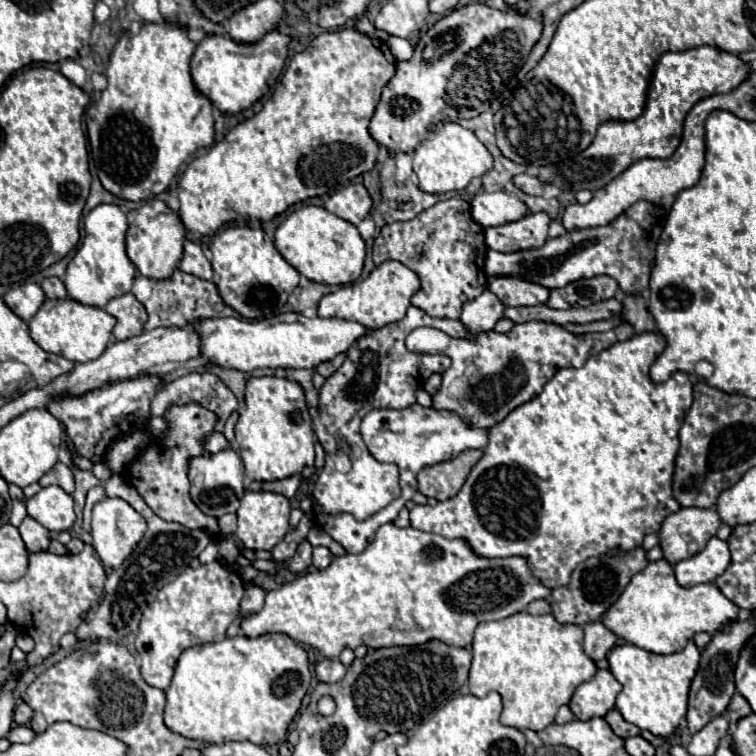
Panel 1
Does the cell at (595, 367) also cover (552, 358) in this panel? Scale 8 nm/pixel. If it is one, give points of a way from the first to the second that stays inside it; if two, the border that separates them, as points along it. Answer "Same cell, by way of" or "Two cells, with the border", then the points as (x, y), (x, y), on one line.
Two cells, with the border (545, 385), (558, 370), (571, 367), (581, 368), (592, 356), (597, 356), (602, 350), (612, 345)

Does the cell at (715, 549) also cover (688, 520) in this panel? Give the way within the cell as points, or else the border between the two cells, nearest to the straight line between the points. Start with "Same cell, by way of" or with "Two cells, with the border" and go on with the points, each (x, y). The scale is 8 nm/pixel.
Two cells, with the border (673, 565), (701, 552), (706, 547), (708, 540), (716, 536)

